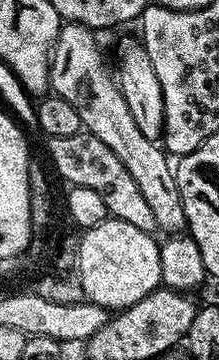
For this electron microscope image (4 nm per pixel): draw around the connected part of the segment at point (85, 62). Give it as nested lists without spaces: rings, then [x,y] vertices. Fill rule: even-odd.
[[[62,23],[53,51],[49,54],[49,88],[52,95],[67,98],[67,102],[75,106],[84,131],[95,134],[99,142],[115,150],[115,158],[127,166],[131,178],[135,178],[135,186],[139,186],[147,206],[151,206],[158,229],[166,228],[166,233],[176,233],[185,228],[185,215],[174,165],[164,147],[158,141],[149,140],[143,130],[135,126],[135,118],[131,118],[121,87],[117,85],[110,65],[109,68],[105,65],[105,56],[93,36],[96,36],[94,29],[87,26]]]

